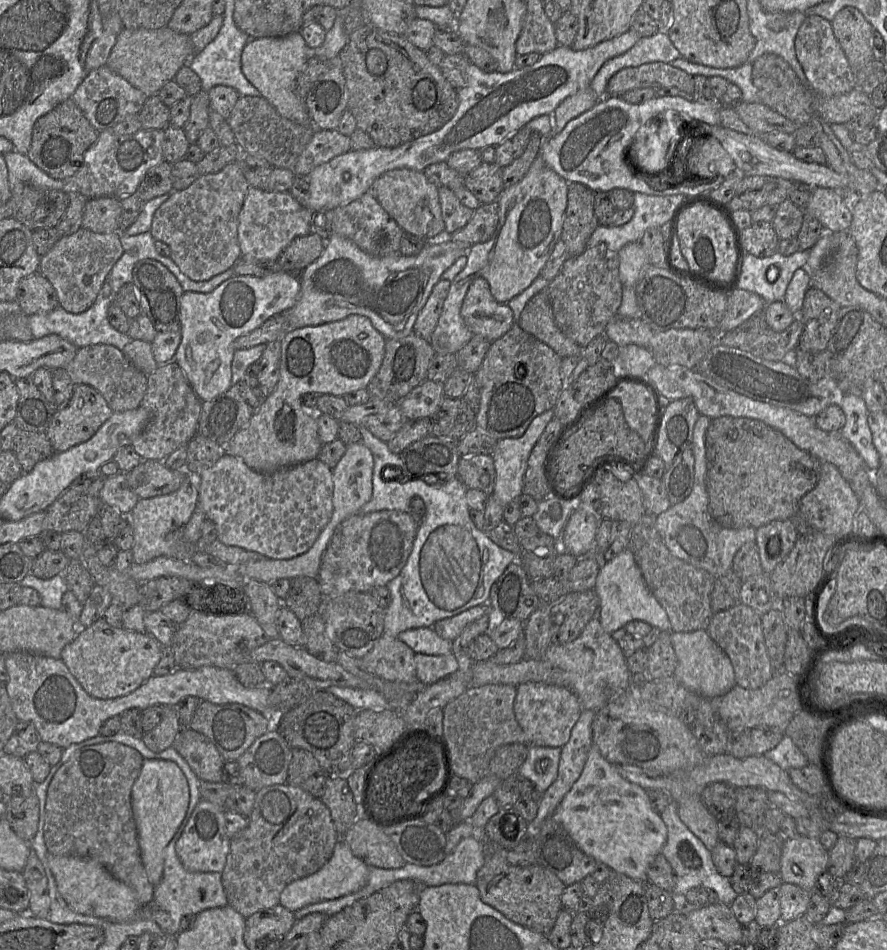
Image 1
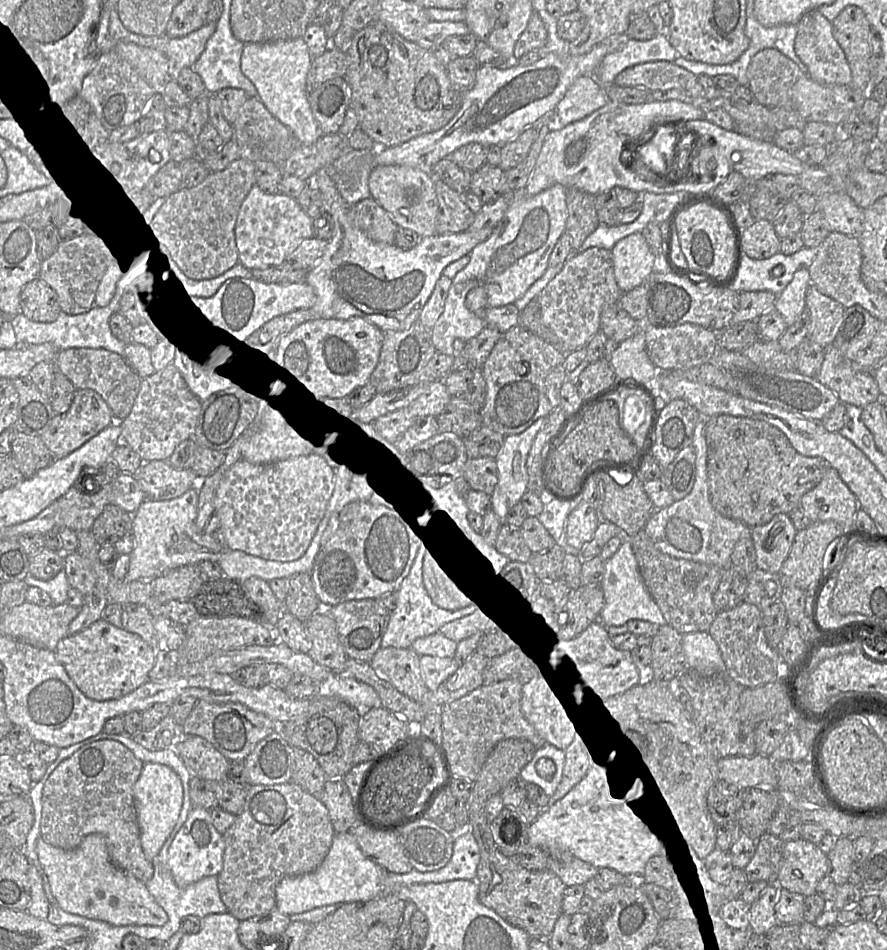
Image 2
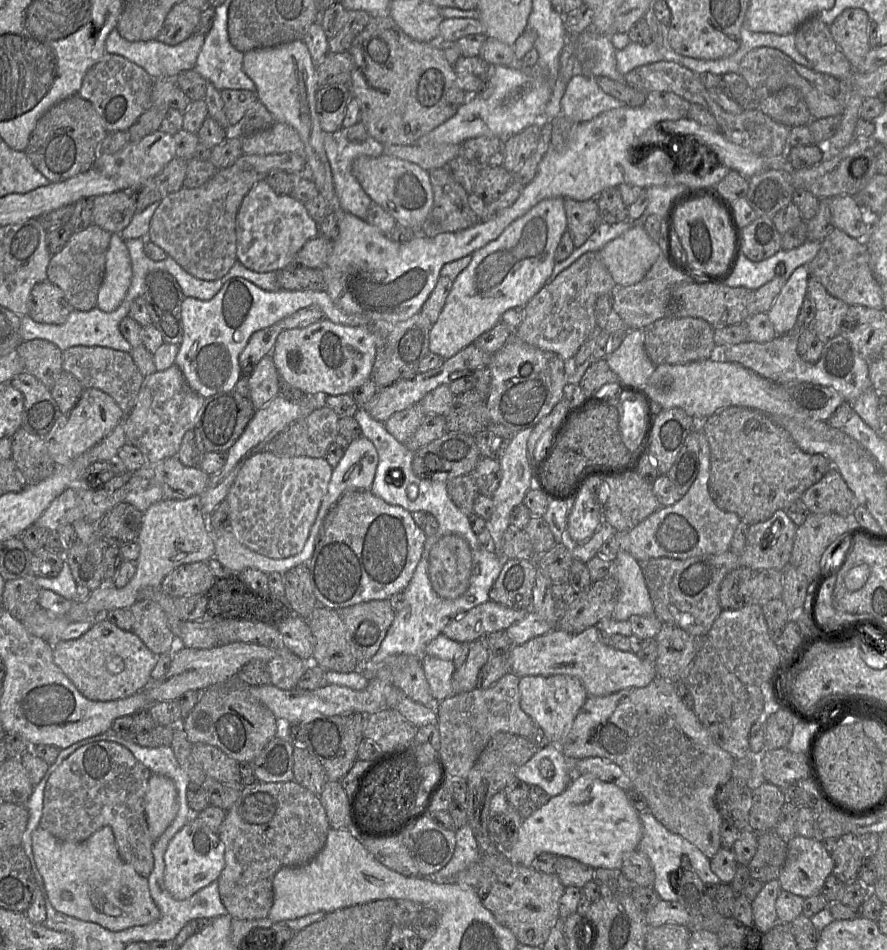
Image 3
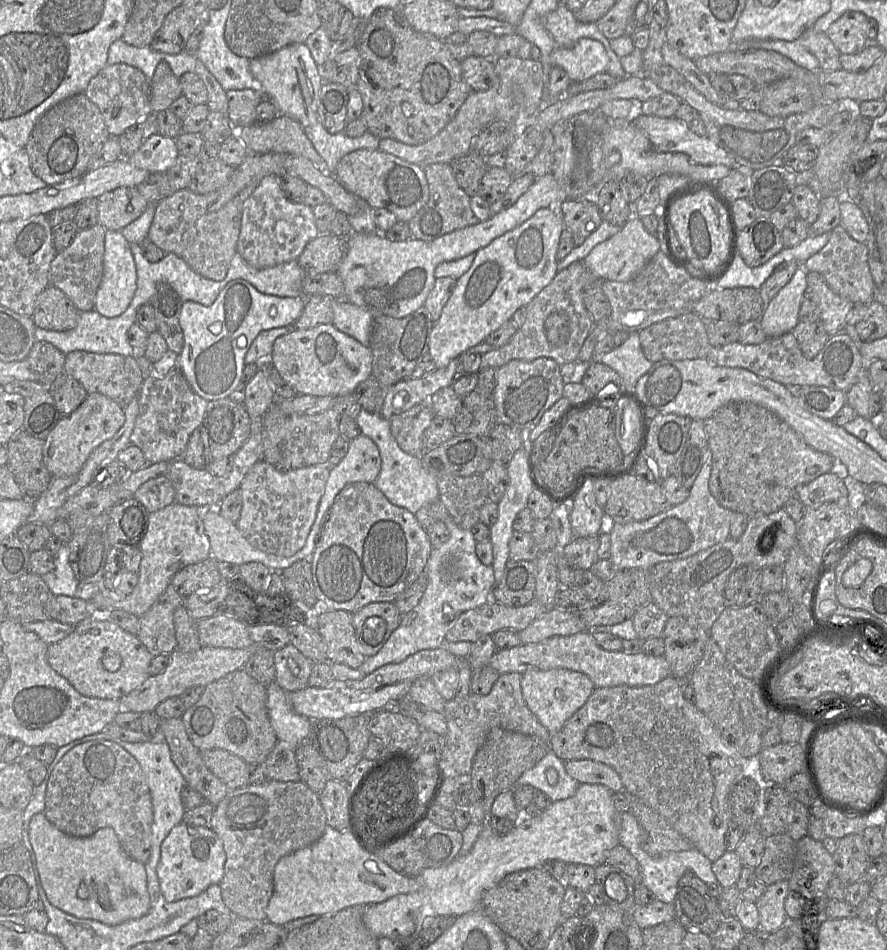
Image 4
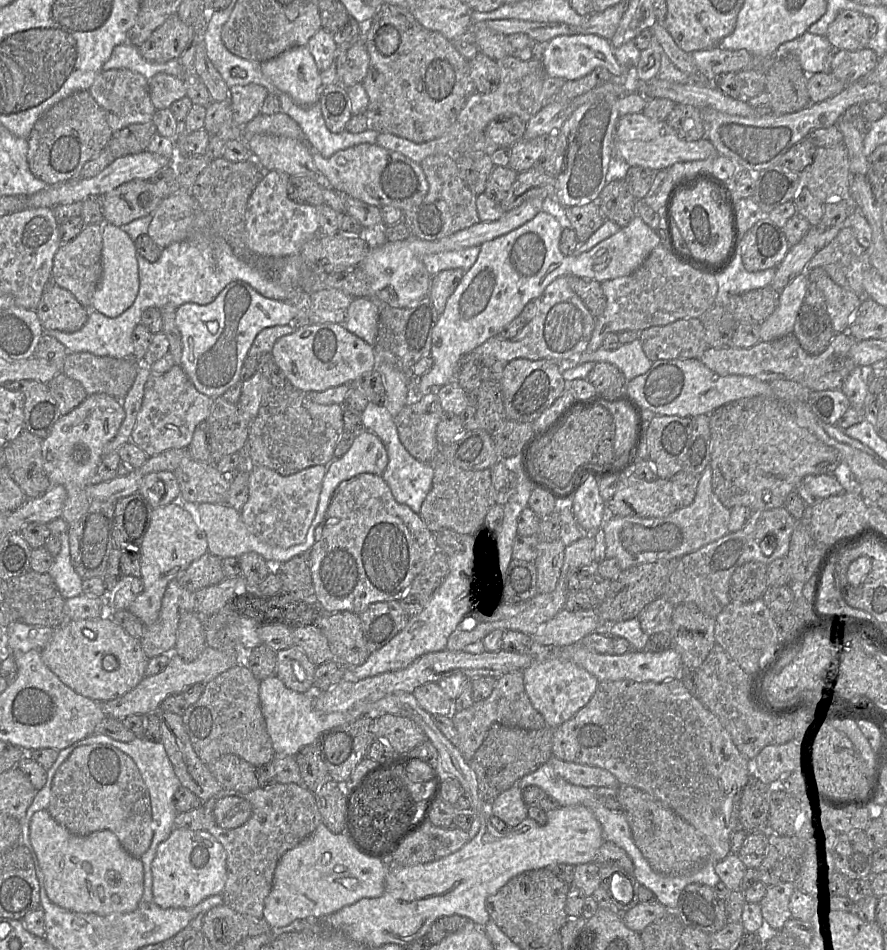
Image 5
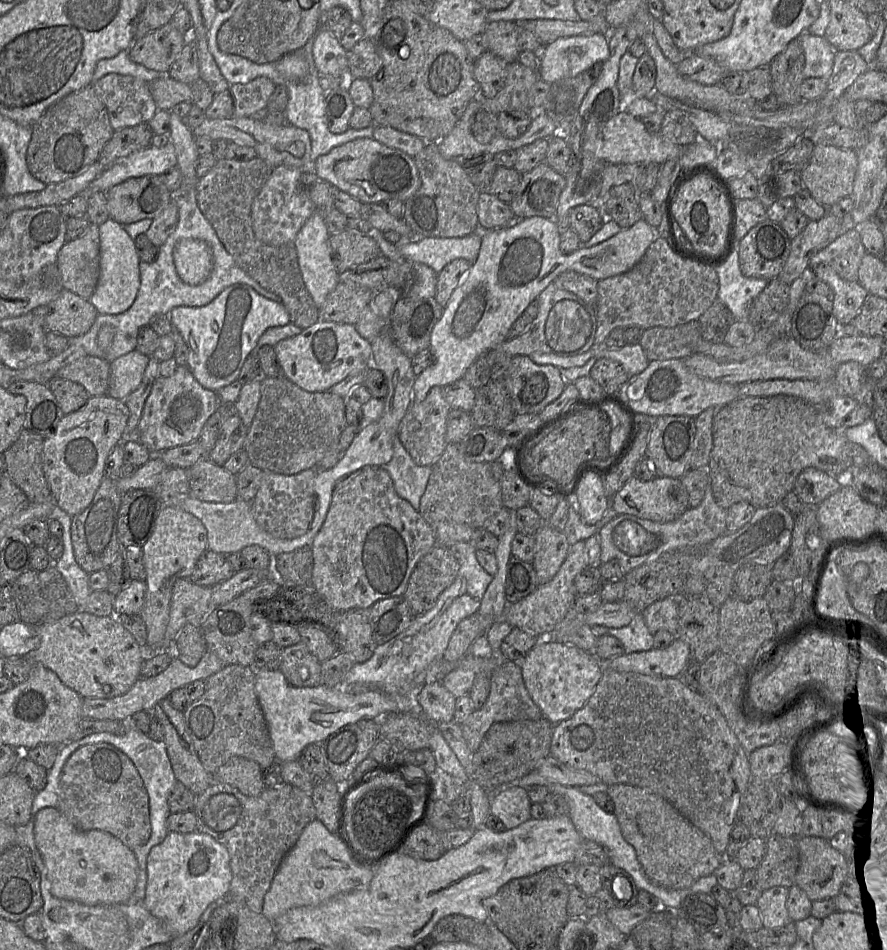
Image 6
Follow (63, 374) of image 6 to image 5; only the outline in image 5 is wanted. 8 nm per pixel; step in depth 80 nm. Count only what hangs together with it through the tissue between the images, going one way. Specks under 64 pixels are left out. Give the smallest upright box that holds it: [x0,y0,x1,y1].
[63,352,139,400]

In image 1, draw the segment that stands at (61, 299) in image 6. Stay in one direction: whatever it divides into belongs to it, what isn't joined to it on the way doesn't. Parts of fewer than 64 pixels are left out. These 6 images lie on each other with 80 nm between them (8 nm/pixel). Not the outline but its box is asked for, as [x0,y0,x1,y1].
[17,271,59,315]

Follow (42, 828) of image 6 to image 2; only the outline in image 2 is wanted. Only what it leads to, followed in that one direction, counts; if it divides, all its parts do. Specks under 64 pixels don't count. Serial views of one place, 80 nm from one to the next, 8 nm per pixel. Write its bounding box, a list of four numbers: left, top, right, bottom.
[36,834,167,926]

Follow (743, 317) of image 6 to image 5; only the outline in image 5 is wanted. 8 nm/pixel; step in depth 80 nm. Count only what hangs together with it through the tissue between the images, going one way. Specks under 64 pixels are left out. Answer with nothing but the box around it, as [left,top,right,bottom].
[715,251,776,306]

